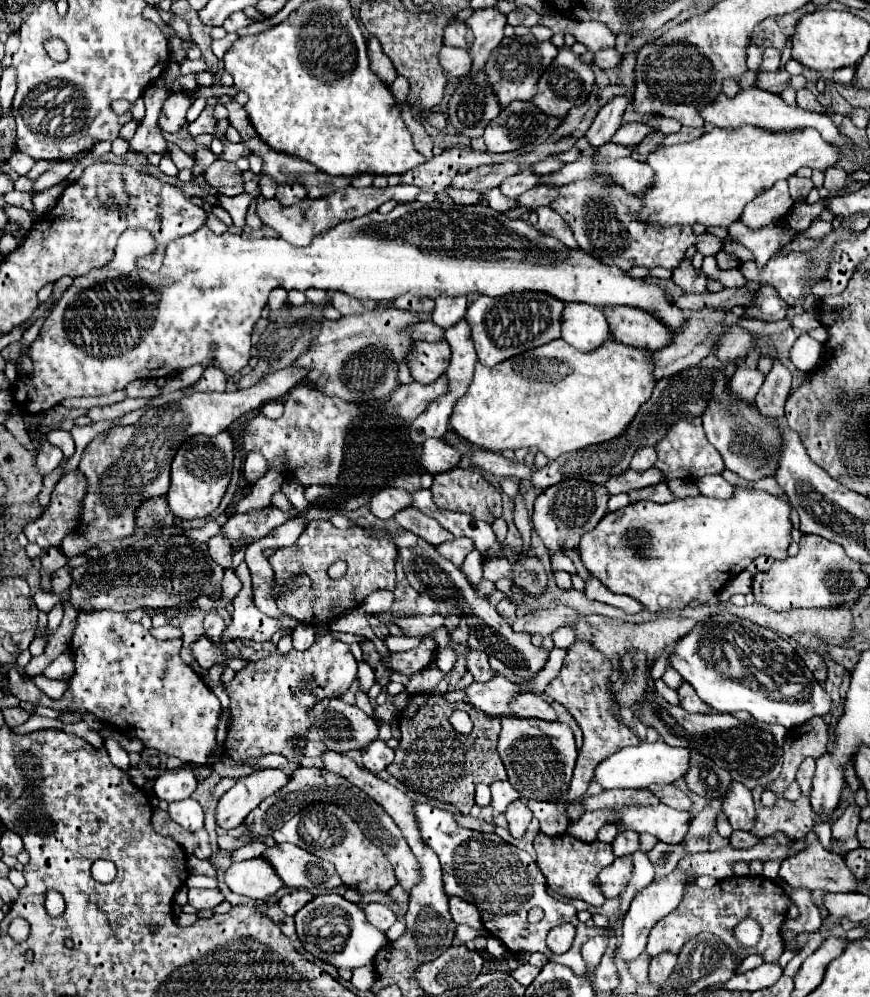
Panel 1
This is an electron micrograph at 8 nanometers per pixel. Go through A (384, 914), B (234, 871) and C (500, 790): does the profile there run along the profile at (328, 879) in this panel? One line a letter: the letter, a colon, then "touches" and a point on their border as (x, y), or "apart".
A: apart
B: touches (273, 869)
C: apart

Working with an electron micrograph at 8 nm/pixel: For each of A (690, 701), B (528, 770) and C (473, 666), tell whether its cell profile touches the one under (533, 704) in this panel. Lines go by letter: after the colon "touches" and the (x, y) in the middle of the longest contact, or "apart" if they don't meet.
A: apart
B: touches (534, 718)
C: apart

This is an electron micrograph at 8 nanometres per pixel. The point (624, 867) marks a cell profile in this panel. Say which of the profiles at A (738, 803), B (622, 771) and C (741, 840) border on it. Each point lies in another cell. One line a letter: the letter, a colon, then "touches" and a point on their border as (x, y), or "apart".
A: apart
B: apart
C: apart

